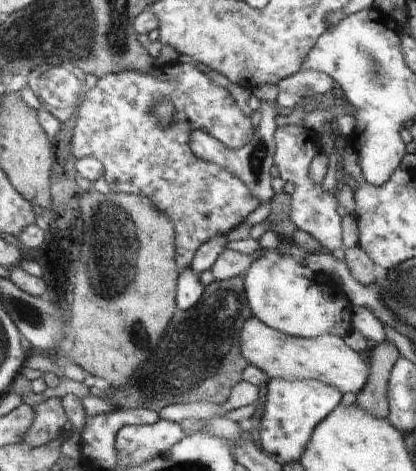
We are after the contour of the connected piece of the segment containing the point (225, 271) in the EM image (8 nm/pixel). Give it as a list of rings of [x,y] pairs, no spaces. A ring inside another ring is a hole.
[[[260,248],[254,254],[247,255],[236,250],[224,249],[224,252],[218,256],[218,260],[214,262],[210,269],[210,274],[214,276],[216,281],[223,281],[237,276],[244,276],[246,270],[250,268],[250,264],[262,256],[266,250]]]

